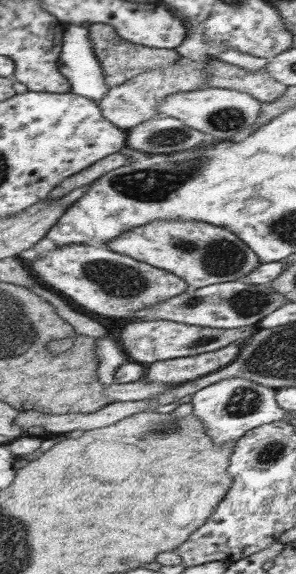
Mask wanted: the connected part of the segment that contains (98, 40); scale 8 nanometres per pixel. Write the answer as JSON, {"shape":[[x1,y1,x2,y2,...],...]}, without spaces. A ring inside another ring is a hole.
{"shape":[[93,24,90,29,90,41,92,41,93,49,96,51,97,60,104,69,104,77,109,88,128,82,129,79,136,78,144,72,152,70,161,70,162,67,169,67,177,63,179,56,174,49,158,49,136,45,117,36,116,29,105,24]]}

